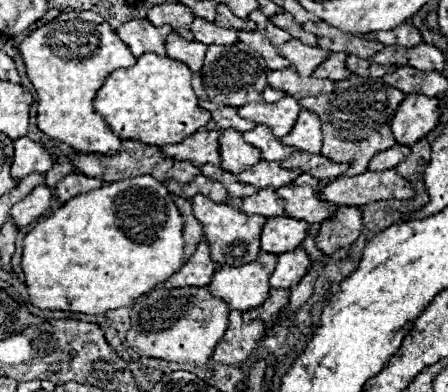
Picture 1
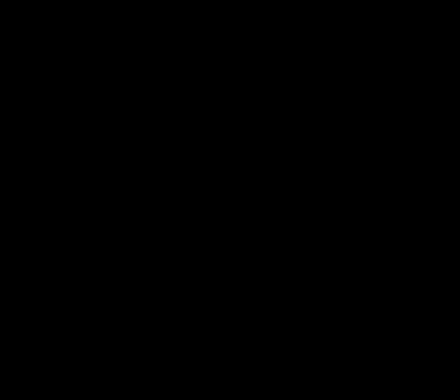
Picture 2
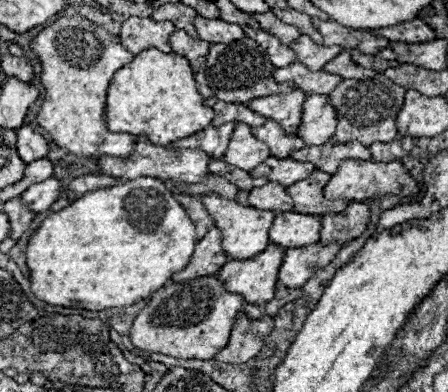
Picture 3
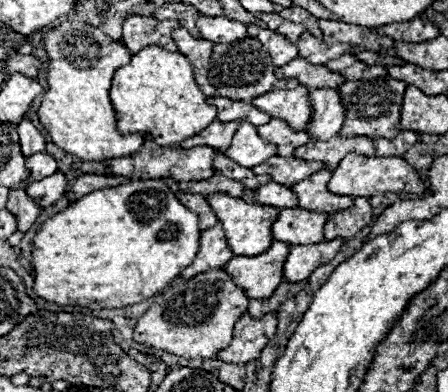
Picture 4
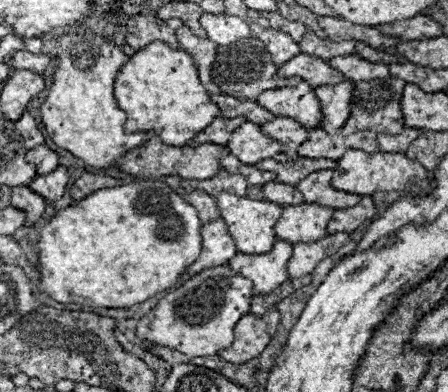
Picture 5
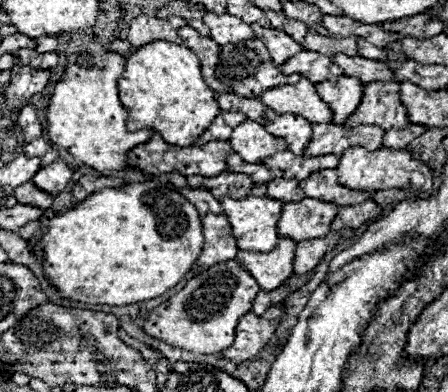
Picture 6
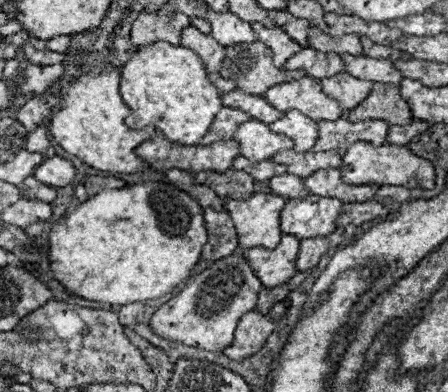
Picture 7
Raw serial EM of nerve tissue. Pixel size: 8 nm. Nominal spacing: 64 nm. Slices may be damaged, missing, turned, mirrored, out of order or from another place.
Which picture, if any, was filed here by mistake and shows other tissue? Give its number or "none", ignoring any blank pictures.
none

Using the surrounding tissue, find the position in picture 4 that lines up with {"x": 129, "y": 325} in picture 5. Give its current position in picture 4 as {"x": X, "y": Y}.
{"x": 129, "y": 325}

